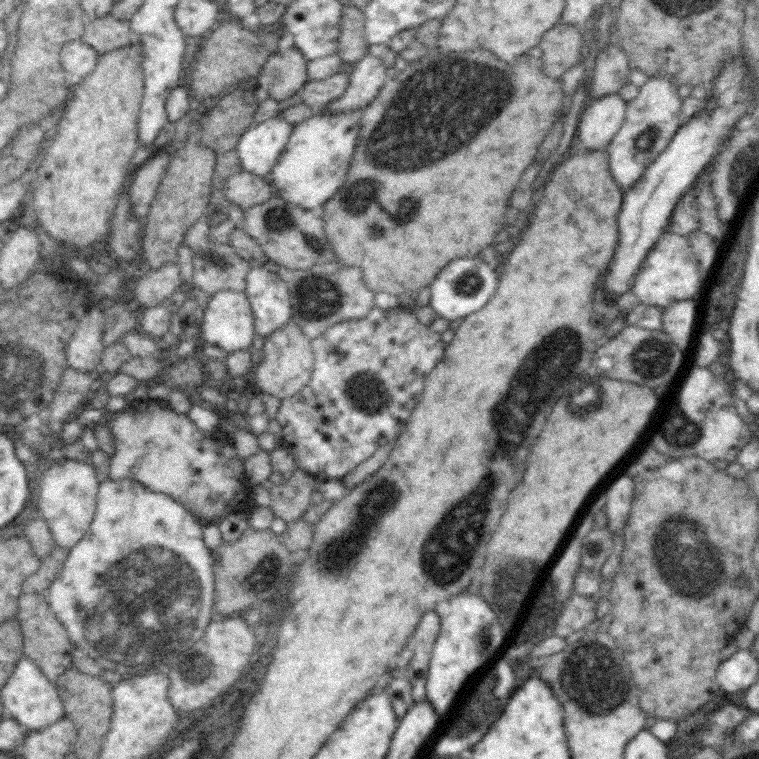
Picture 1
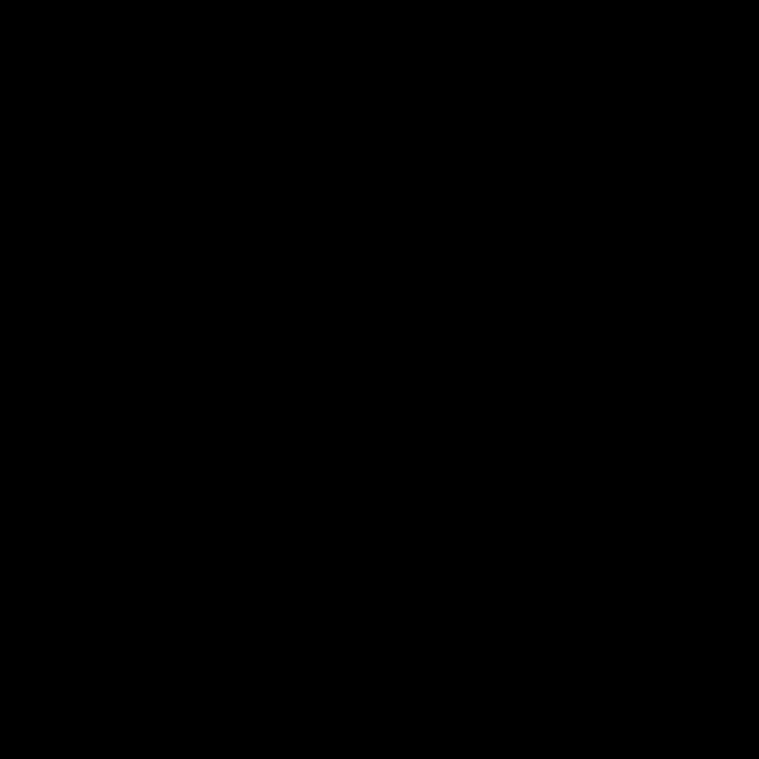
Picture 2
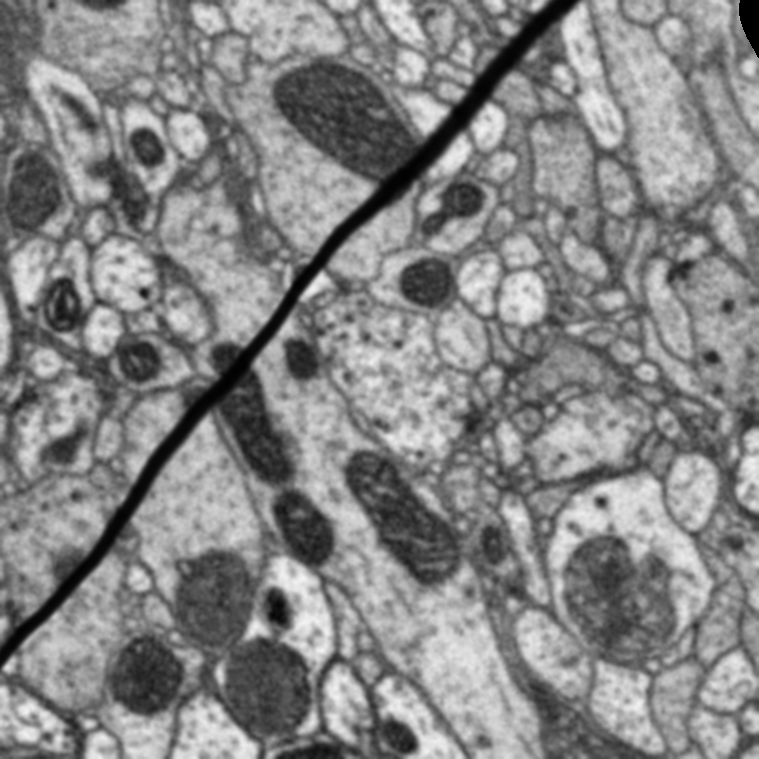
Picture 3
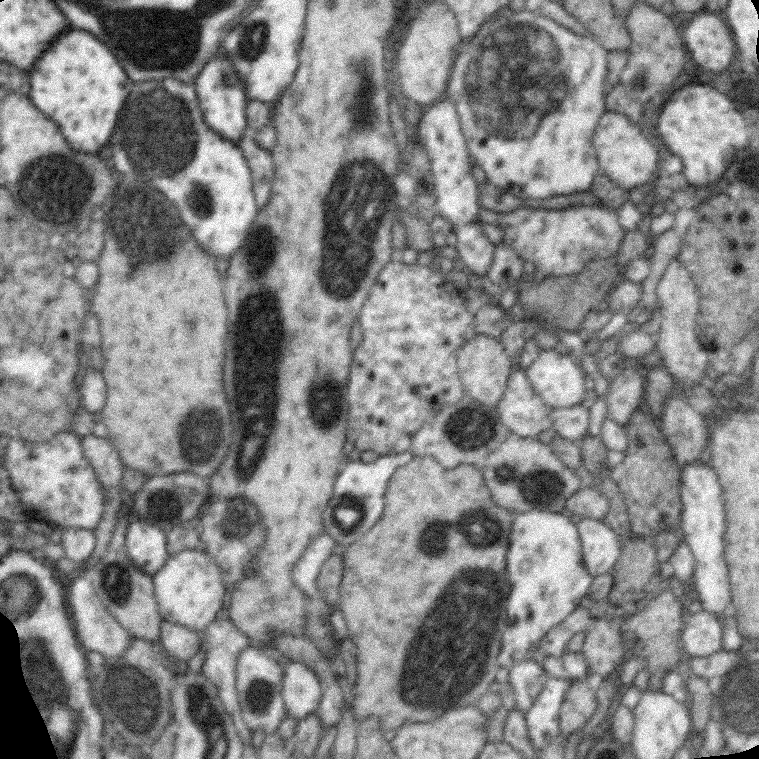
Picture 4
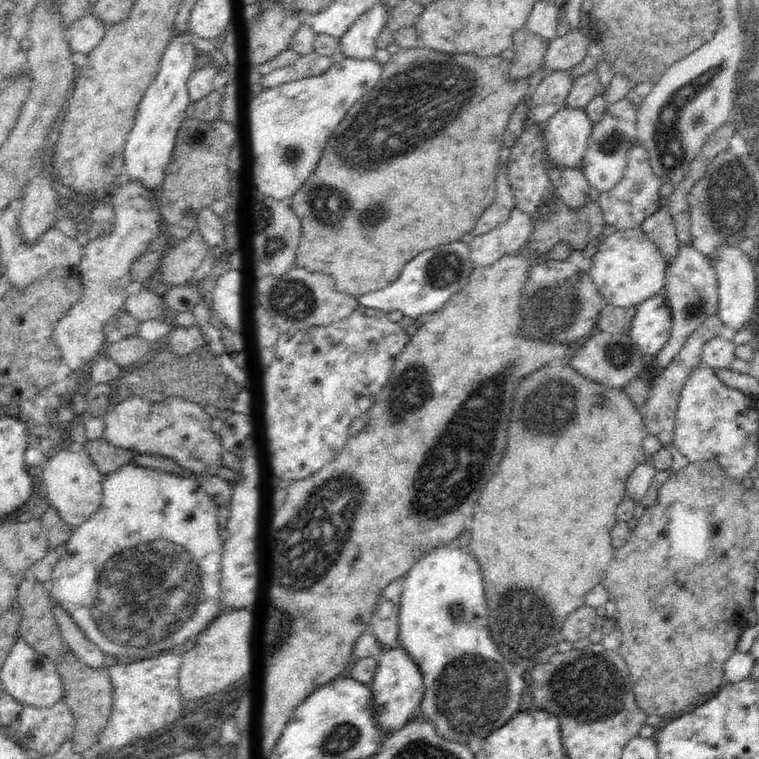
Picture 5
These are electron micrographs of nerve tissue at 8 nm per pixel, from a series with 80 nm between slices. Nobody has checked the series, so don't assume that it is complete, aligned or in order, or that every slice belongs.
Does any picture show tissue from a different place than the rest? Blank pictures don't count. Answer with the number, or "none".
none

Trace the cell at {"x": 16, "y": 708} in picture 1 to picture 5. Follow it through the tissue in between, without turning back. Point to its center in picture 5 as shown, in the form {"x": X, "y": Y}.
{"x": 29, "y": 677}

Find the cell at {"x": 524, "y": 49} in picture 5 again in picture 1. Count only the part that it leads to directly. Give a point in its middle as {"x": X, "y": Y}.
{"x": 561, "y": 47}

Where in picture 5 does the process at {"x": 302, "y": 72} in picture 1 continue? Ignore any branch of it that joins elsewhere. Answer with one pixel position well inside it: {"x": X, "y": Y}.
{"x": 271, "y": 35}

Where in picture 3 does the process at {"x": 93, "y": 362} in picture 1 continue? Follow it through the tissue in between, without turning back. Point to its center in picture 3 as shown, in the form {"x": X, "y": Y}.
{"x": 673, "y": 323}

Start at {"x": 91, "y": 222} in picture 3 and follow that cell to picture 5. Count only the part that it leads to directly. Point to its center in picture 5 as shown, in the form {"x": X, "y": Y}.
{"x": 659, "y": 228}

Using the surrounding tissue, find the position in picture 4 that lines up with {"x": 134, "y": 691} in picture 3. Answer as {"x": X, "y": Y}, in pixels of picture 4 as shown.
{"x": 36, "y": 182}

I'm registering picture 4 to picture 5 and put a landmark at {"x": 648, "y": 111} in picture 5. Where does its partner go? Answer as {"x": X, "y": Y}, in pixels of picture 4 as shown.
{"x": 239, "y": 737}

